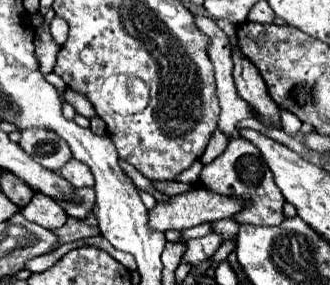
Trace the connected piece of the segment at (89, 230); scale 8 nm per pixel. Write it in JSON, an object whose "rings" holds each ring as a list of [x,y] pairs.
{"rings":[[[89,213],[85,219],[67,217],[67,223],[63,227],[57,227],[57,231],[53,231],[53,235],[57,235],[57,243],[53,245],[51,251],[59,249],[61,245],[73,243],[73,241],[97,237],[99,235],[99,231],[97,231],[97,217],[93,213]]]}

